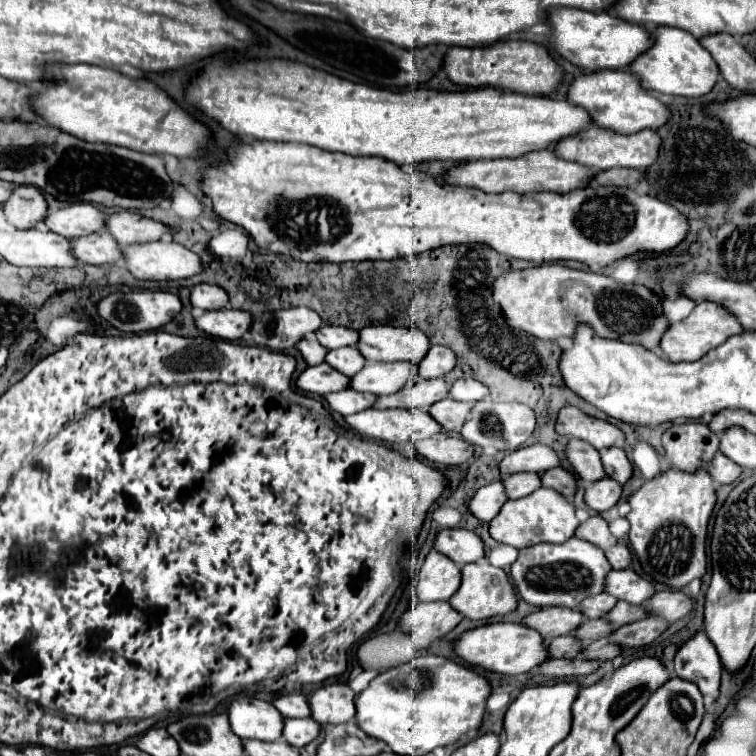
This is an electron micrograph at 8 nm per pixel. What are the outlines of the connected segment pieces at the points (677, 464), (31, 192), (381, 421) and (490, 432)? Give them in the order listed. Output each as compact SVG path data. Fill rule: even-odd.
M682 423L672 425L662 435L664 451L672 463L672 469L696 473L700 467L706 467L720 445L720 437L702 423Z
M22 185L12 191L12 197L8 199L2 211L6 219L18 229L32 229L46 219L48 203L40 189Z
M366 409L348 415L346 423L360 435L386 443L416 443L442 433L442 427L418 409Z
M490 399L474 403L472 417L462 427L460 435L476 447L496 447L498 451L514 451L524 445L534 431L536 415L530 407L522 403L494 403Z

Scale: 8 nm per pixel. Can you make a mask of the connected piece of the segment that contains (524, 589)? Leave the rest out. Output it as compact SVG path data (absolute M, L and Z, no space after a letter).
M578 537L568 539L566 543L538 543L520 551L518 559L512 565L512 579L518 589L518 595L536 605L536 607L570 607L578 609L586 597L598 595L604 591L604 577L612 571L602 549L592 543L586 543Z

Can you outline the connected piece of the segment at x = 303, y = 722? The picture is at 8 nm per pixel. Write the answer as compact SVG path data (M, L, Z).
M308 717L308 719L286 719L284 731L282 731L284 739L296 749L314 741L318 737L318 733L320 733L320 723L316 723L312 717Z

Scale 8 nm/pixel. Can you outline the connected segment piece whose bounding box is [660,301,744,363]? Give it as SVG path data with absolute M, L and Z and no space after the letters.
M700 301L686 319L682 319L678 323L672 323L668 327L668 331L664 333L664 337L660 341L660 347L666 353L666 357L674 363L678 363L678 361L698 361L710 349L722 345L732 335L740 335L742 331L744 329L742 329L740 321L728 309L724 309L722 305L718 305L714 301Z

